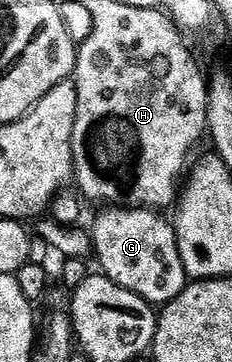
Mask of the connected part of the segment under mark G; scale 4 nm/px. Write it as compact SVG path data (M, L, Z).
M112 206L103 208L95 218L95 223L89 226L89 233L93 243L94 257L99 257L98 269L106 274L113 284L141 296L141 300L150 306L162 308L167 306L188 286L189 279L185 268L181 264L179 241L175 235L175 227L170 221L162 218L160 211L155 208L124 208Z

